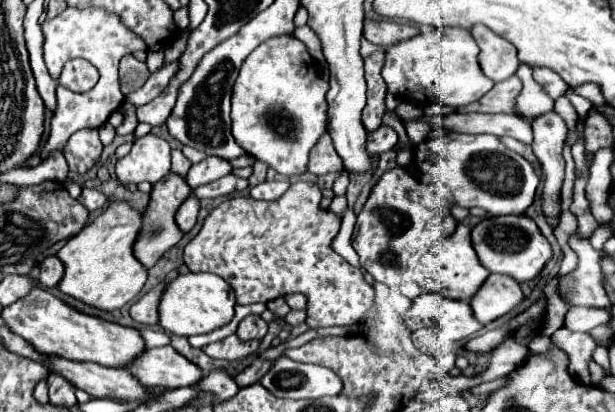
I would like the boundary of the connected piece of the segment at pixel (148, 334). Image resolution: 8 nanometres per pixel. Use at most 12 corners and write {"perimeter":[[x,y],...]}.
{"perimeter":[[149,328],[139,330],[147,348],[167,346],[169,336]]}

